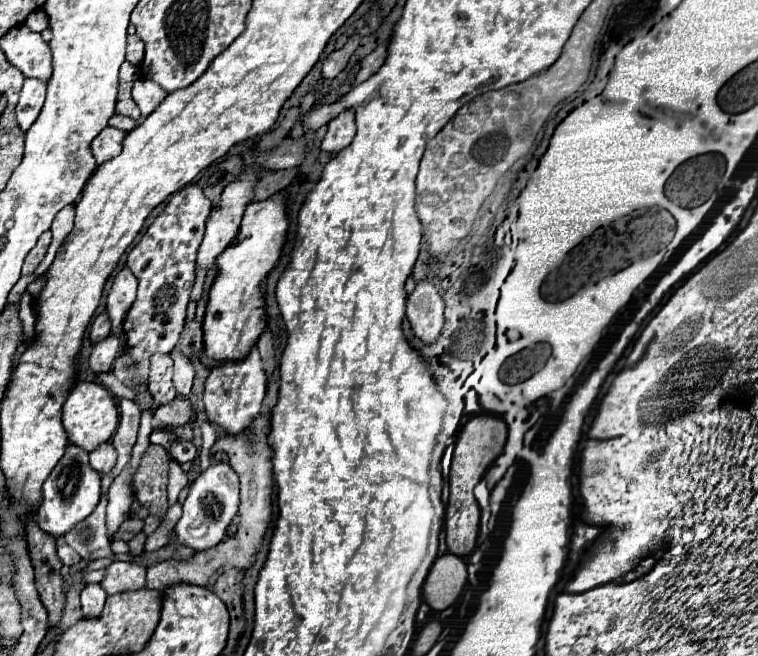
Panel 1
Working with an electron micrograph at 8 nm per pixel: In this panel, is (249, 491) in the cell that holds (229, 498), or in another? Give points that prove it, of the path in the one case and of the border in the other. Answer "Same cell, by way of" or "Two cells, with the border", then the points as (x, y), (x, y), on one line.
Two cells, with the border (229, 463), (230, 466), (234, 469), (234, 472), (236, 472), (236, 474), (238, 475), (240, 483), (240, 507), (238, 515), (234, 519), (234, 523)

